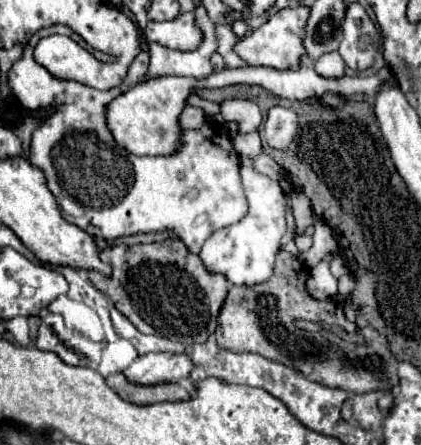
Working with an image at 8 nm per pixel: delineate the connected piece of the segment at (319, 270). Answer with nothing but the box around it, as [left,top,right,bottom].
[306,249,340,300]

